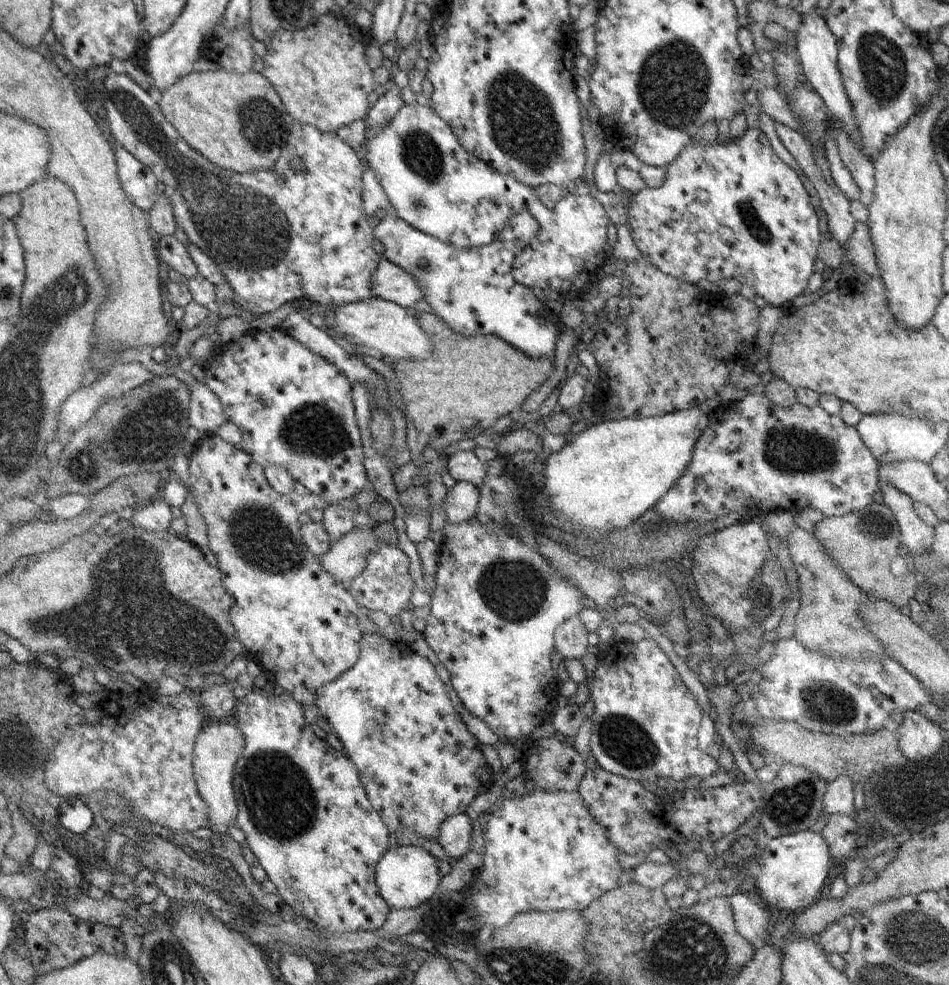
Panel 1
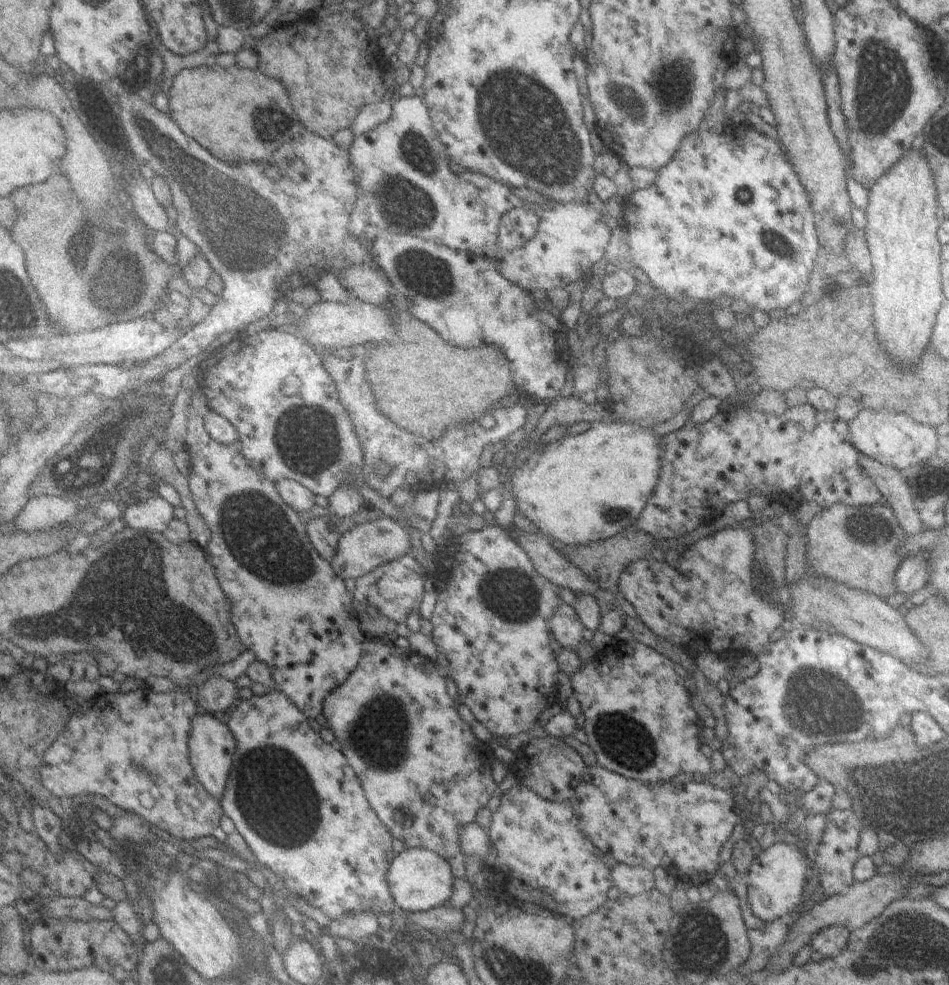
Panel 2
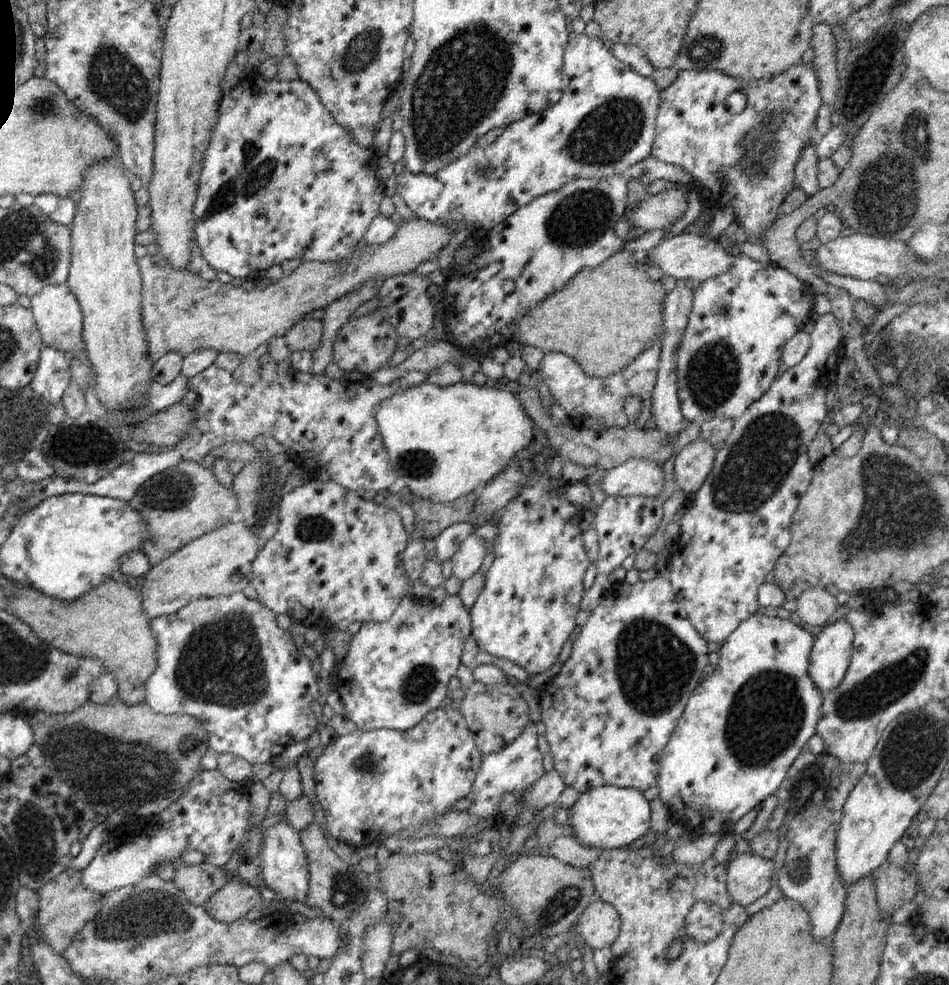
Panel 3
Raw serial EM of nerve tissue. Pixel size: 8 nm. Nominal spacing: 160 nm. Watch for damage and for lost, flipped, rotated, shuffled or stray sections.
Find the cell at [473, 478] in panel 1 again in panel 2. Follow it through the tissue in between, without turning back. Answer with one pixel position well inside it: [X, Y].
[415, 463]

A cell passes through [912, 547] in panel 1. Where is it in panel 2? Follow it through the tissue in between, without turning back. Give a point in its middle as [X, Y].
[891, 483]

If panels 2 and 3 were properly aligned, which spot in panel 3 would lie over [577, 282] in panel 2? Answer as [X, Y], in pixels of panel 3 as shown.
[427, 229]

